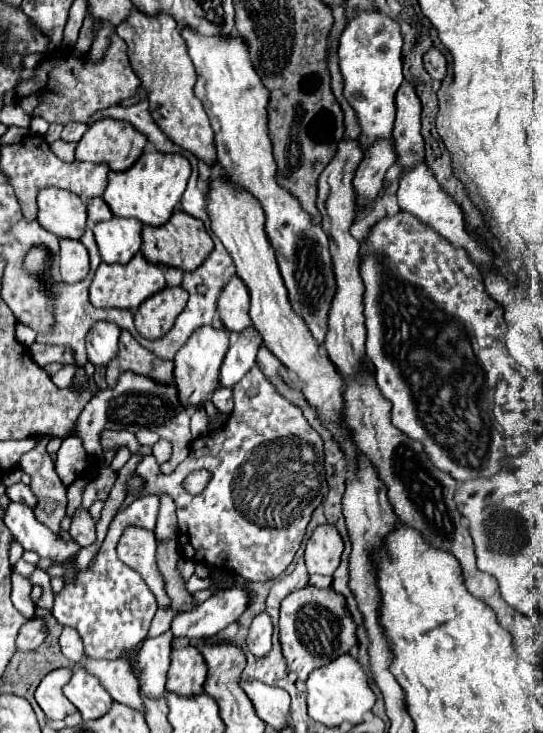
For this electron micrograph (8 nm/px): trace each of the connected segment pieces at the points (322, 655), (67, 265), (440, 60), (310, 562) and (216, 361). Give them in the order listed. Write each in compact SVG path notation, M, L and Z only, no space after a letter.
M314 586L288 594L280 606L280 644L288 670L296 672L300 680L306 680L312 670L346 654L356 644L356 624L346 608L344 596L332 588L318 590Z
M60 240L58 252L58 272L62 282L74 284L88 276L90 262L88 252L80 240Z
M432 48L424 54L424 68L434 80L442 80L446 74L446 58L440 54L438 48Z
M332 524L318 526L310 536L304 552L308 574L332 576L340 564L342 550L344 550L344 544L338 530Z
M200 326L198 330L192 332L192 336L176 352L176 356L174 356L174 384L178 386L180 398L182 398L182 402L186 402L186 406L202 404L208 398L208 394L216 388L216 382L220 376L222 356L226 354L228 346L230 346L230 332L228 330Z

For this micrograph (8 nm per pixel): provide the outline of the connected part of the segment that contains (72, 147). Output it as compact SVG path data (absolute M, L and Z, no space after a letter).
M56 140L52 144L52 152L64 160L64 162L74 162L74 152L76 152L76 142L64 142L64 140Z

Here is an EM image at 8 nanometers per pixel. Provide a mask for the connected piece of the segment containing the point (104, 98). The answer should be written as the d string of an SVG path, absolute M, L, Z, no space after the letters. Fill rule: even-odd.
M112 32L110 36L110 46L106 48L104 56L100 62L88 62L78 50L64 50L58 48L52 54L48 54L48 58L44 58L36 68L34 68L34 78L22 80L16 88L16 104L28 114L28 116L42 116L54 124L66 124L72 120L78 122L86 122L96 110L104 110L108 106L116 106L126 98L132 98L140 88L140 78L134 74L134 70L130 68L128 56L126 56L126 42L122 42L122 38L118 38L116 32Z

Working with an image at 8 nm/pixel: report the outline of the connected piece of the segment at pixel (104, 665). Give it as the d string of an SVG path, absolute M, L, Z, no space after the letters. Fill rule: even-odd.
M84 658L82 664L86 666L86 670L90 670L90 674L100 678L102 686L108 690L108 694L112 694L116 702L122 702L136 712L146 712L138 688L140 684L132 674L130 662L94 662L90 658Z

